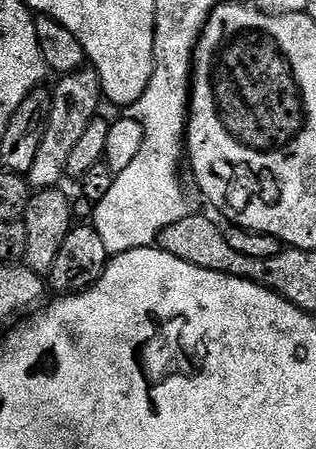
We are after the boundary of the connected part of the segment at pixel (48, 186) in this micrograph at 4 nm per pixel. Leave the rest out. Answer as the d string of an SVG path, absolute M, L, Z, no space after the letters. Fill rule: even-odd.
M82 68L62 74L56 79L57 87L52 87L51 112L49 121L45 123L43 140L39 144L39 152L35 152L35 164L27 175L29 185L34 191L52 190L62 185L61 178L66 177L67 160L71 160L71 152L75 144L79 144L87 124L98 117L100 106L103 106L101 81L97 71L92 68Z

